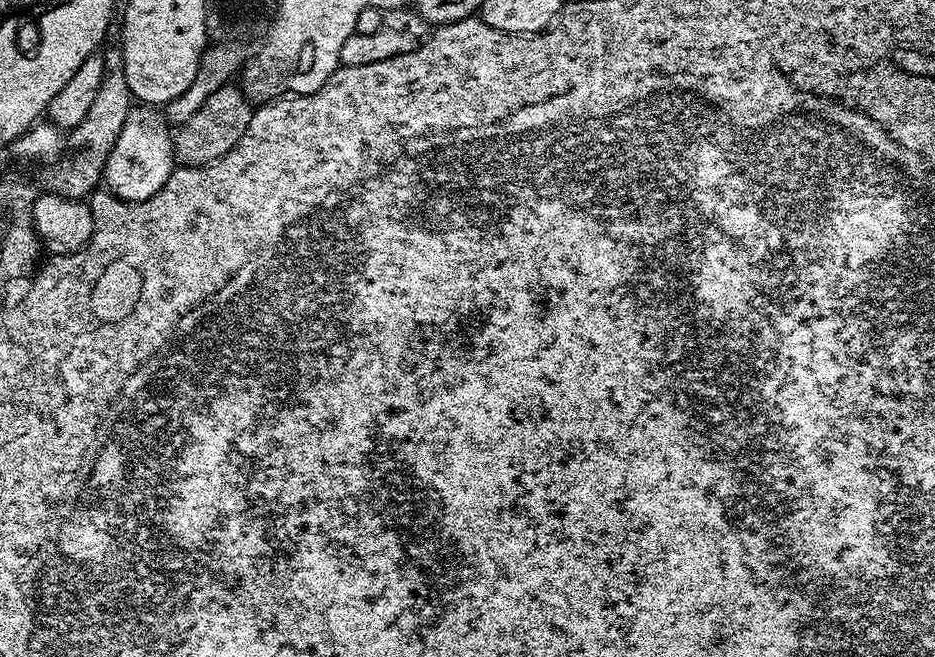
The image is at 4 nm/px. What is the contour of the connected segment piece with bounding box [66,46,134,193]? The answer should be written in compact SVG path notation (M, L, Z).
M105 47L102 52L104 77L102 86L98 86L98 94L94 97L94 106L90 106L86 118L82 118L82 122L78 122L78 126L71 129L66 140L67 147L76 156L74 158L76 168L80 166L80 172L86 172L84 174L86 176L84 184L88 186L86 190L91 190L92 193L97 191L98 185L101 183L110 150L114 146L118 134L122 132L122 126L126 124L128 113L134 107L134 97L124 73L123 47L107 48Z

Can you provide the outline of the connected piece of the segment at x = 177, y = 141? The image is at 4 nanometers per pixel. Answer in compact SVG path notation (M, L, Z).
M225 86L214 90L202 106L198 106L198 111L194 113L194 118L190 122L179 125L174 132L174 160L177 165L190 168L200 168L204 164L213 164L216 160L221 160L224 155L231 150L246 134L246 126L250 126L250 118L254 111L254 105L239 87Z

